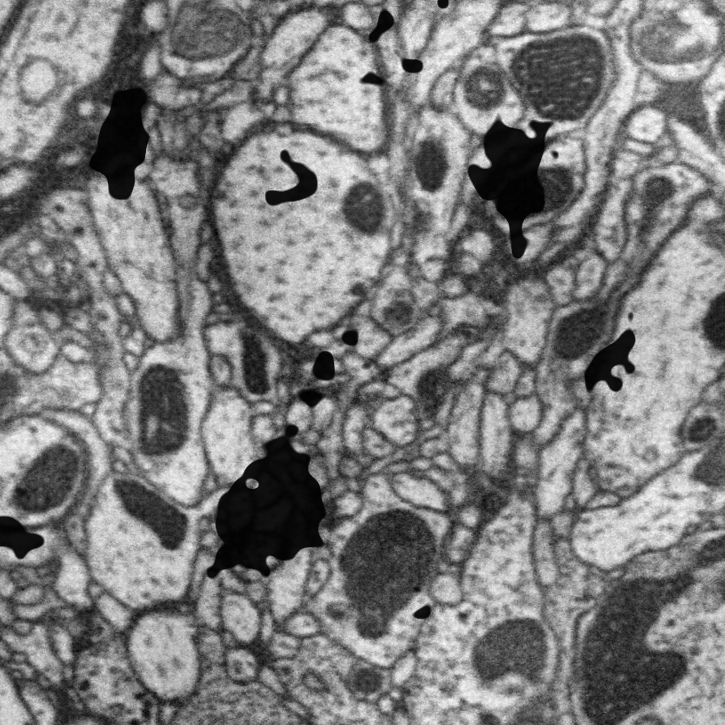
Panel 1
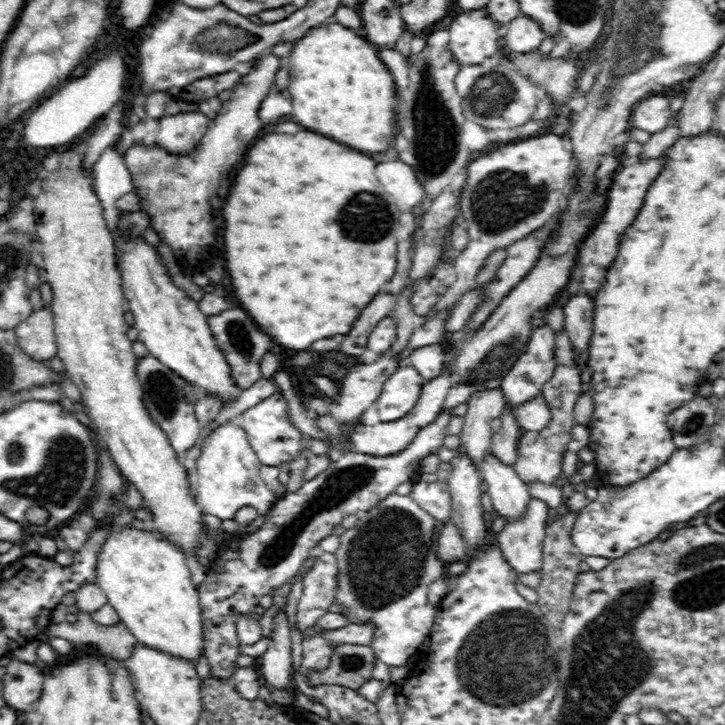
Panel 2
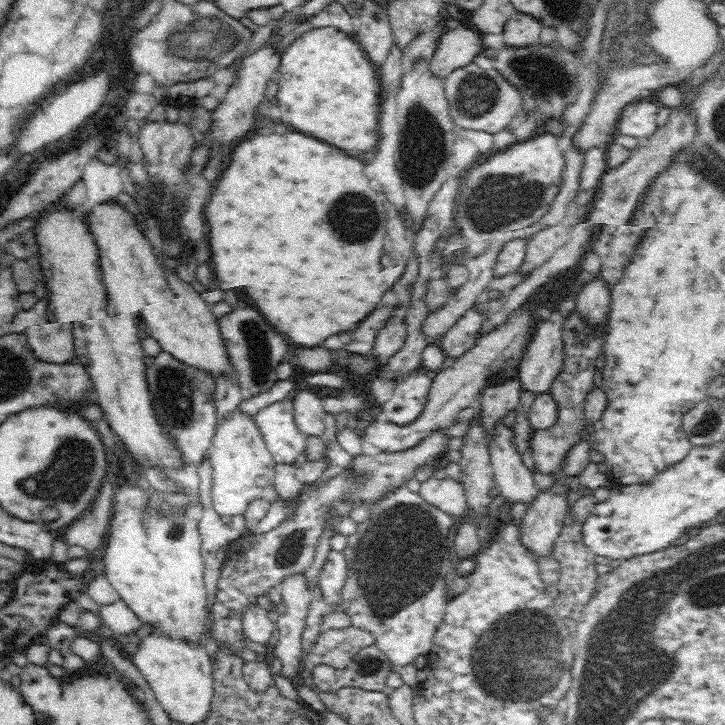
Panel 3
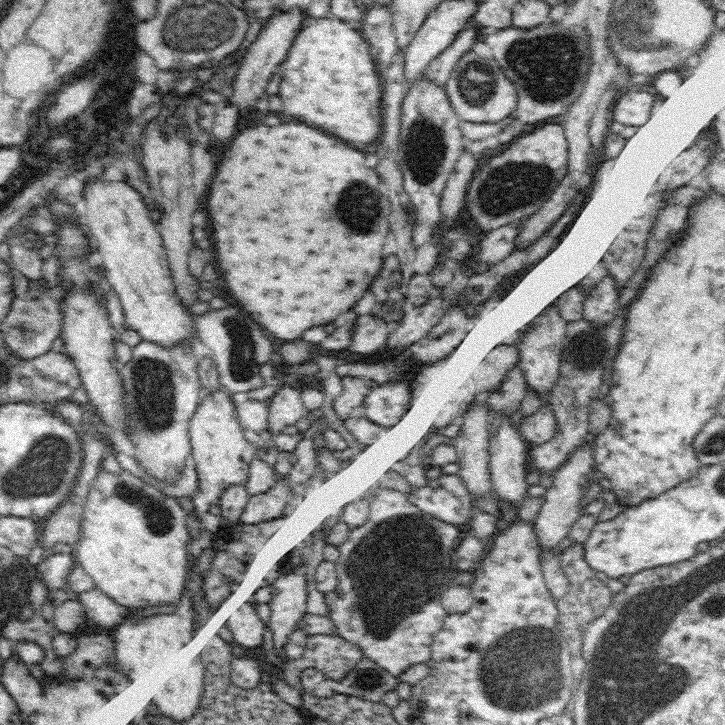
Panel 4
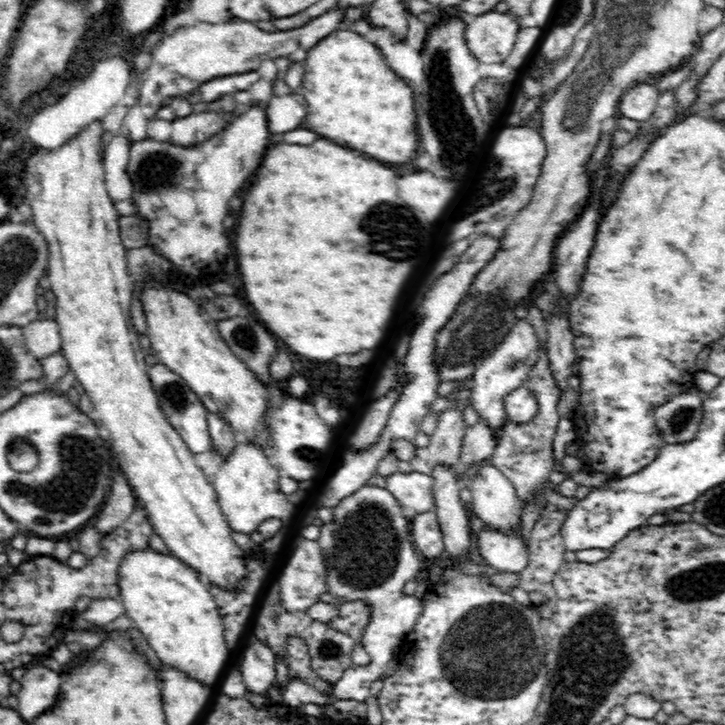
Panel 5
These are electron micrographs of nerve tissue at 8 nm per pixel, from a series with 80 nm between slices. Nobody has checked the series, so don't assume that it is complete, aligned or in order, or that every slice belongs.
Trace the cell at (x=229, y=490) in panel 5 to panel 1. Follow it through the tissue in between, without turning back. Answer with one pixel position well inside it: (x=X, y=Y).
(x=226, y=436)

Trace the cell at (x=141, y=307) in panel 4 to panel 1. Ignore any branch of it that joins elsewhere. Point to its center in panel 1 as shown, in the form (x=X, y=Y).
(x=126, y=215)

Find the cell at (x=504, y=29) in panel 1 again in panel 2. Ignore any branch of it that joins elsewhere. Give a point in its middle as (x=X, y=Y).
(x=503, y=6)

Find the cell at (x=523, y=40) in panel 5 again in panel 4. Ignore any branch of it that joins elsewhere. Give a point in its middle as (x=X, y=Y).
(x=527, y=13)

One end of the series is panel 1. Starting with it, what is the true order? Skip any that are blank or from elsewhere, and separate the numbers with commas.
1, 4, 3, 2, 5

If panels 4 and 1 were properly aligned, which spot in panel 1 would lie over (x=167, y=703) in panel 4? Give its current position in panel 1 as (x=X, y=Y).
(x=161, y=698)

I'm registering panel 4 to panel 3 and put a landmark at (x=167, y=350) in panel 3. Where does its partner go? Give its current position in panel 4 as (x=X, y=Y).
(x=146, y=343)

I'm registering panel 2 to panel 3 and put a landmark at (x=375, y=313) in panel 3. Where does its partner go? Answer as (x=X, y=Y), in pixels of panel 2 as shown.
(x=363, y=315)

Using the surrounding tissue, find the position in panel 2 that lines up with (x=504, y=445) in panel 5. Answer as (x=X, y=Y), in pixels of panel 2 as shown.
(x=521, y=454)

